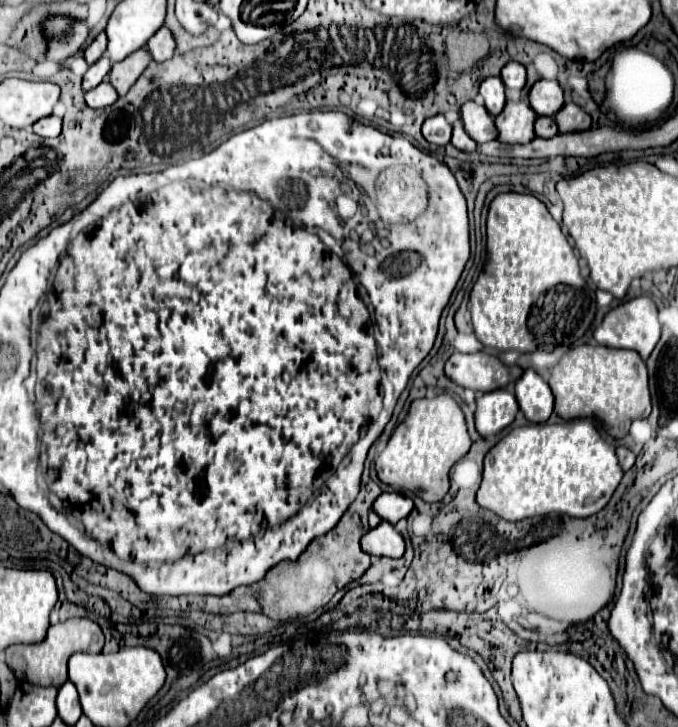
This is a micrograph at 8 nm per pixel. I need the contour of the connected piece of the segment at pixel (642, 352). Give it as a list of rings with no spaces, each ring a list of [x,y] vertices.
[[[639,296],[633,298],[629,302],[623,302],[621,306],[609,310],[601,322],[601,326],[593,332],[595,340],[601,346],[611,346],[611,348],[627,348],[627,350],[635,350],[639,352],[639,356],[643,360],[649,358],[649,354],[653,352],[655,344],[659,342],[661,336],[661,324],[657,320],[657,306],[649,296]]]

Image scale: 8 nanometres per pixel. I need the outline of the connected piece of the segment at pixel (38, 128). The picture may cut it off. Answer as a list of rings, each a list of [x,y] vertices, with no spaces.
[[[53,114],[45,116],[33,124],[33,130],[43,138],[55,138],[61,132],[61,118],[57,118]]]

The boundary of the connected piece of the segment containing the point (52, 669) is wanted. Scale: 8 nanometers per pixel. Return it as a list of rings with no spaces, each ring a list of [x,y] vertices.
[[[71,618],[67,622],[59,622],[59,624],[49,626],[45,640],[39,642],[39,644],[9,646],[5,650],[7,666],[15,672],[17,678],[21,674],[31,684],[59,688],[67,680],[67,660],[71,658],[71,654],[75,654],[75,652],[97,654],[97,652],[103,650],[103,642],[105,642],[105,636],[93,620],[89,620],[89,618]]]

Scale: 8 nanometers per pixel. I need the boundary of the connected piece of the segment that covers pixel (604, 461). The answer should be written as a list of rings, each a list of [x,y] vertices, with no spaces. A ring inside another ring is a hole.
[[[569,420],[563,424],[529,424],[513,428],[487,452],[477,504],[505,520],[521,520],[551,512],[587,518],[609,502],[621,478],[623,470],[617,462],[615,448],[599,436],[591,422]]]

